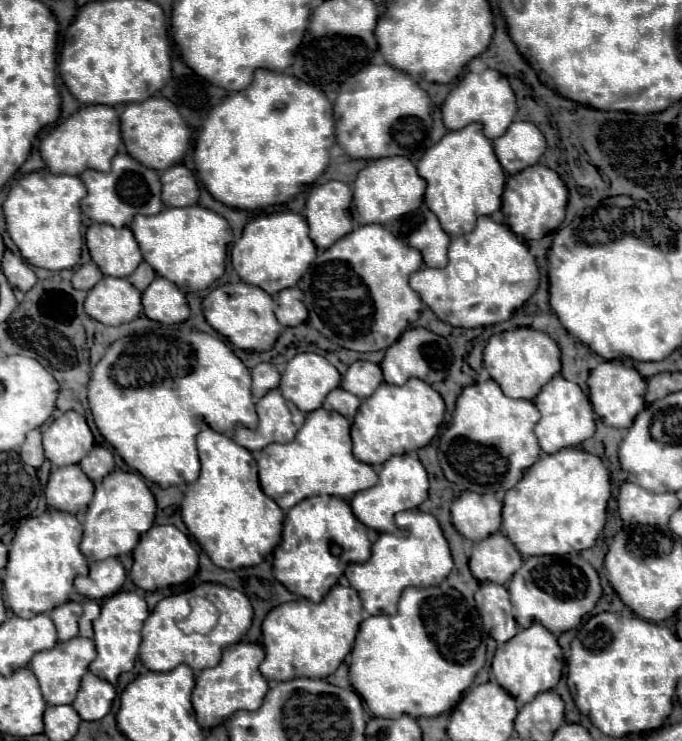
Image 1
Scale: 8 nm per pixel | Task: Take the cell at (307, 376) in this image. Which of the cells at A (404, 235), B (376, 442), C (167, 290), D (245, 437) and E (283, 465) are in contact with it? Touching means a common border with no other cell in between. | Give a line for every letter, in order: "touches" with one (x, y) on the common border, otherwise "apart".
A: apart
B: apart
C: apart
D: touches (291, 401)
E: touches (313, 409)

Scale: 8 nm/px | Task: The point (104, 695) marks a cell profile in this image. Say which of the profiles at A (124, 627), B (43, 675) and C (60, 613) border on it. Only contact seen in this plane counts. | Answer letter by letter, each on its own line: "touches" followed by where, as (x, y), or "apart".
A: touches (102, 677)
B: touches (79, 687)
C: apart

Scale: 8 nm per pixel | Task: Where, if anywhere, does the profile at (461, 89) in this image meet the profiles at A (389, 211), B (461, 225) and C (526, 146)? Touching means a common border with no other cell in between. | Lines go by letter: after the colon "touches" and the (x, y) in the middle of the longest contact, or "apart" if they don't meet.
A: apart
B: touches (473, 123)
C: touches (505, 130)

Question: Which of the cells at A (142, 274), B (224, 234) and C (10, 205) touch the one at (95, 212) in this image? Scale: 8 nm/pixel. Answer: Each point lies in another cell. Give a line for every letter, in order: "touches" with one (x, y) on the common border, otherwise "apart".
A: apart
B: touches (145, 214)
C: touches (83, 197)

